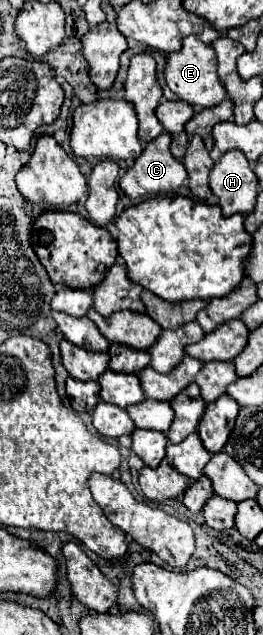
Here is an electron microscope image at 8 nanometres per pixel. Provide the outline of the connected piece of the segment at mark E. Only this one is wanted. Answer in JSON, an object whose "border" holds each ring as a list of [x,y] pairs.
{"border":[[[186,36],[182,42],[182,48],[178,52],[168,54],[166,58],[166,66],[164,66],[164,78],[168,88],[184,102],[188,102],[190,106],[202,110],[202,108],[210,108],[220,104],[226,98],[226,90],[218,80],[216,74],[216,54],[212,50],[212,46],[200,42],[196,36]]]}

